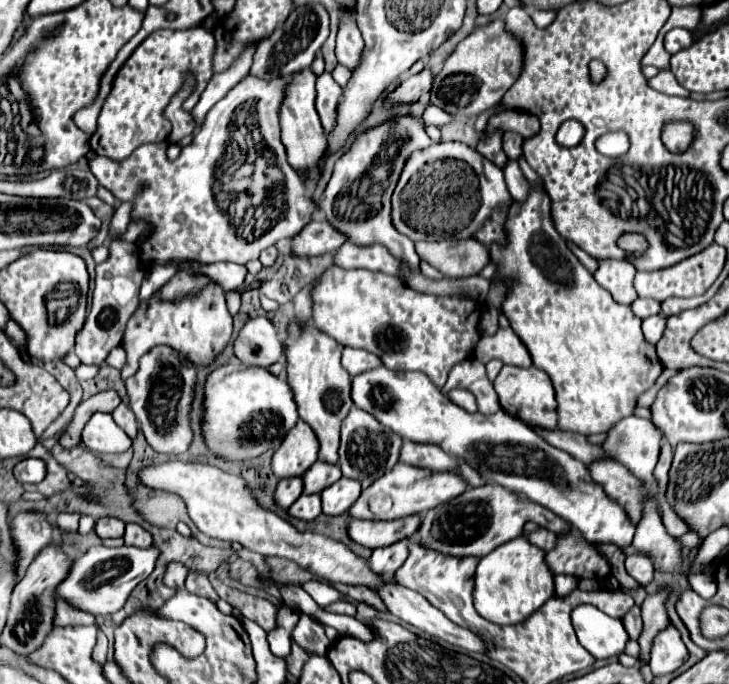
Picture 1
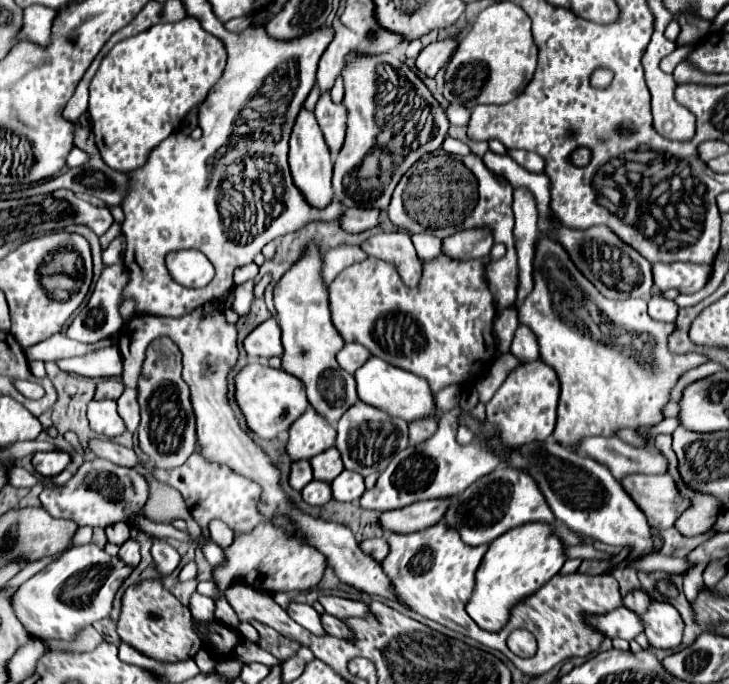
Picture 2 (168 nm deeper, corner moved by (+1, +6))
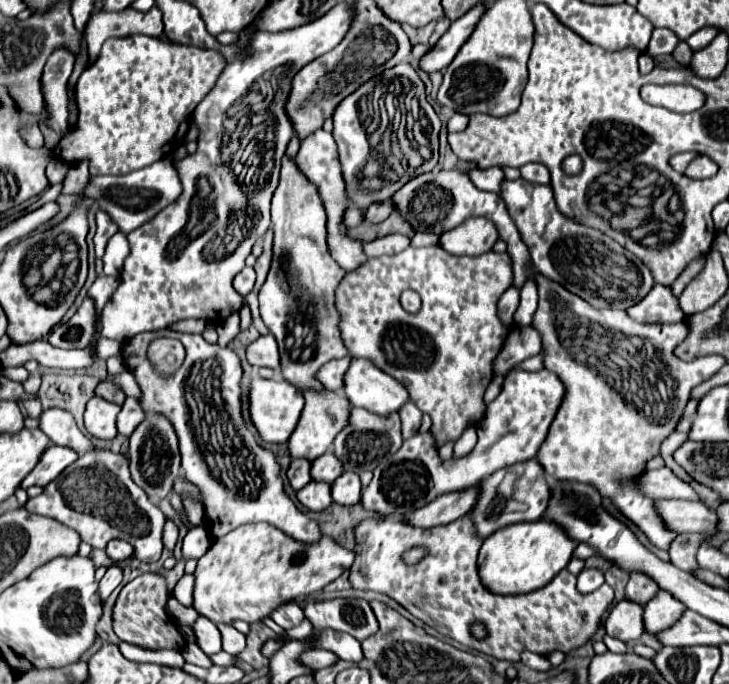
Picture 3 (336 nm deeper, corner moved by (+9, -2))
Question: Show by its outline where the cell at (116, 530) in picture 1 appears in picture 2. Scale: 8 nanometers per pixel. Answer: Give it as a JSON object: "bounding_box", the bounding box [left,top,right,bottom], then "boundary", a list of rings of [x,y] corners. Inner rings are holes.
{"bounding_box":[106,521,130,545],"boundary":[[[118,521],[114,525],[108,525],[106,527],[106,537],[110,543],[116,543],[116,545],[122,545],[128,537],[130,537],[130,527],[124,523],[124,521]]]}

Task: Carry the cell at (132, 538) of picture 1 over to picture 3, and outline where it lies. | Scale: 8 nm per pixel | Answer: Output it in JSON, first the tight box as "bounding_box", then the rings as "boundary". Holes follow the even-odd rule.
{"bounding_box":[98,565,122,601],"boundary":[[[116,565],[108,567],[106,575],[100,579],[100,589],[98,589],[100,599],[102,599],[102,601],[106,601],[106,599],[110,597],[110,593],[120,585],[120,581],[122,581],[122,569],[120,569],[120,567],[116,567]]]}

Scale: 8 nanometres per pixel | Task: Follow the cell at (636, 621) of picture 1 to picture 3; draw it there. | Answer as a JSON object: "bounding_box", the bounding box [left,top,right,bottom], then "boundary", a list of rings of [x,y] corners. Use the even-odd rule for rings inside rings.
{"bounding_box":[626,571,660,605],"boundary":[[[638,571],[630,573],[630,581],[626,587],[626,599],[646,605],[646,601],[650,601],[658,591],[660,591],[658,583],[646,573],[638,573]]]}

